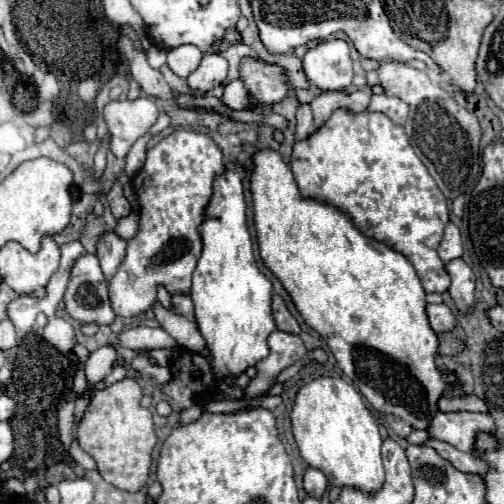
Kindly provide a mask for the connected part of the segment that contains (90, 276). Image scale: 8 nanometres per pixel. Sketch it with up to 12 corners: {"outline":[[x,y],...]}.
{"outline":[[95,255],[75,261],[65,309],[85,323],[113,323]]}

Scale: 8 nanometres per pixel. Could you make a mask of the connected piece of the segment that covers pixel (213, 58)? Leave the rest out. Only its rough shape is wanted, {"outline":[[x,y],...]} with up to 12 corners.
{"outline":[[205,53],[187,77],[193,91],[207,93],[225,81],[229,65]]}

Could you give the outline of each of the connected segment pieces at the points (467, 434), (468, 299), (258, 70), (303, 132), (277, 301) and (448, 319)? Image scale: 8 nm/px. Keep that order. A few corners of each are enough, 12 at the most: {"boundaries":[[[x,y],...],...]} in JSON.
{"boundaries":[[[437,413],[429,433],[475,453],[479,433],[495,435],[485,413]],[[463,259],[445,267],[449,293],[461,311],[473,305],[475,277]],[[241,59],[241,81],[257,107],[283,101],[287,69]],[[311,105],[297,109],[297,135],[301,139],[315,131]],[[273,295],[273,317],[277,329],[287,333],[301,331],[285,301]],[[427,305],[435,333],[453,331],[457,325],[453,311],[443,305]]]}

